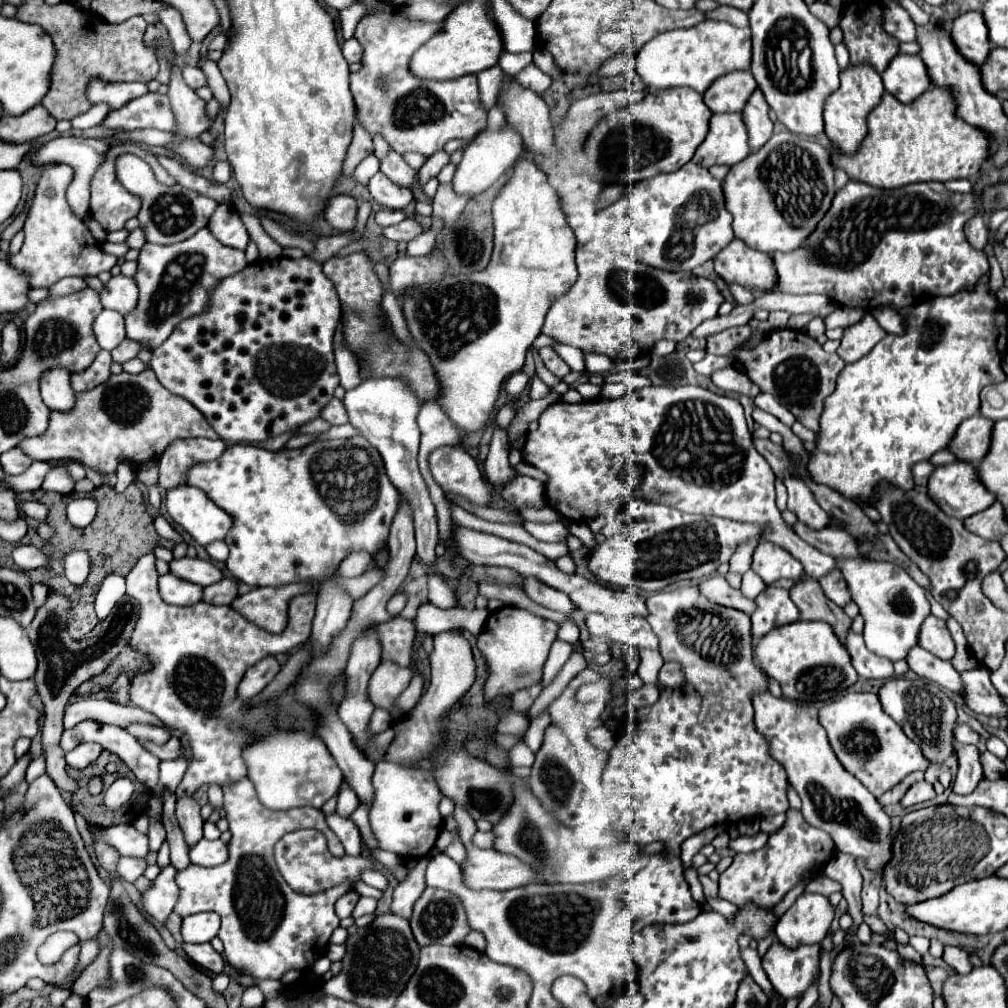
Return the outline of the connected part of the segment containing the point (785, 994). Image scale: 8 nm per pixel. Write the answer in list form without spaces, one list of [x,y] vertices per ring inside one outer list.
[[[774,942],[762,958],[762,968],[782,998],[800,998],[818,982],[818,952],[820,944],[788,950]]]

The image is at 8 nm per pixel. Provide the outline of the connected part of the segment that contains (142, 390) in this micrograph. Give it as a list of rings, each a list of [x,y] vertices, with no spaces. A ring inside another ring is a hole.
[[[148,368],[142,374],[112,374],[106,384],[96,386],[94,390],[80,392],[76,394],[76,406],[72,412],[52,412],[50,416],[50,426],[44,434],[24,438],[16,448],[24,450],[26,456],[32,460],[42,460],[42,462],[52,462],[52,460],[76,460],[86,464],[92,470],[98,470],[100,474],[110,474],[116,472],[116,466],[120,462],[132,462],[136,466],[142,466],[150,460],[158,460],[168,448],[172,440],[178,438],[218,438],[216,430],[208,424],[206,416],[188,400],[182,396],[176,396],[168,392],[158,380],[156,374]]]

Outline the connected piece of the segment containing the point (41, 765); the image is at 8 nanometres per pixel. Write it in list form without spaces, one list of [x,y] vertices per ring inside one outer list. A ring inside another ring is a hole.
[[[44,754],[40,758],[34,758],[26,771],[25,779],[28,782],[32,782],[36,776],[41,776],[46,772],[46,760]]]

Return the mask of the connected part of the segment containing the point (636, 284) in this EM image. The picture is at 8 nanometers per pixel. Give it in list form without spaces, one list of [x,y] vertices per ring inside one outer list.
[[[590,242],[576,246],[576,266],[578,280],[568,292],[564,292],[564,296],[552,302],[542,326],[542,334],[554,338],[560,344],[574,346],[582,352],[604,354],[612,360],[646,356],[650,348],[664,338],[676,342],[686,340],[696,326],[700,326],[708,318],[714,318],[720,304],[724,302],[716,284],[708,278],[696,278],[690,272],[664,272],[658,268],[648,268],[624,254],[618,254],[616,258],[612,254],[596,256],[590,248]]]

